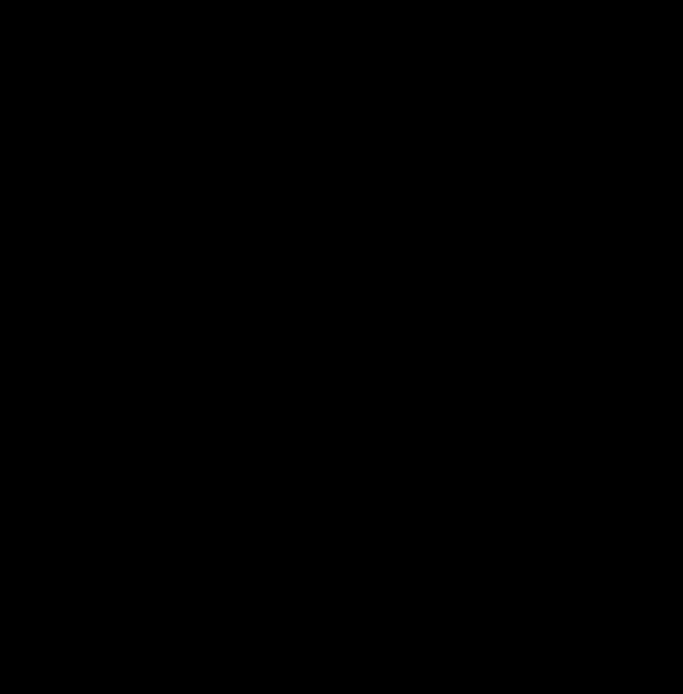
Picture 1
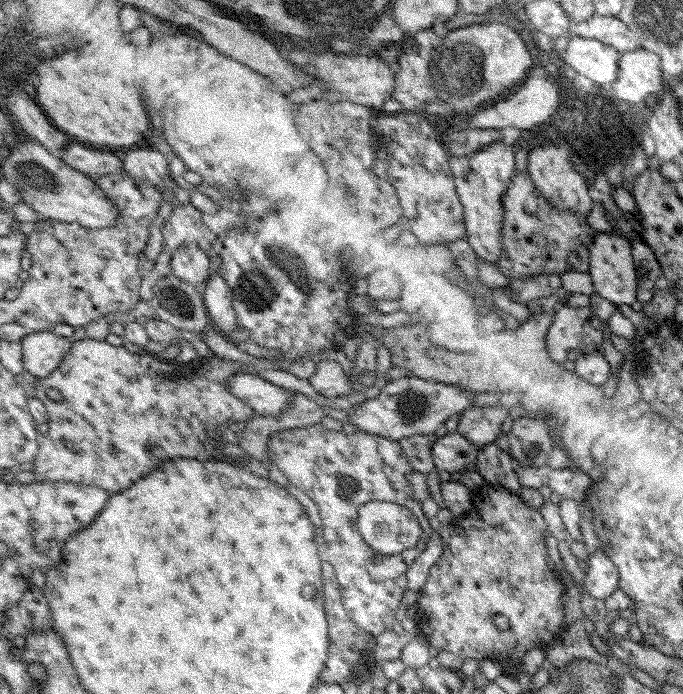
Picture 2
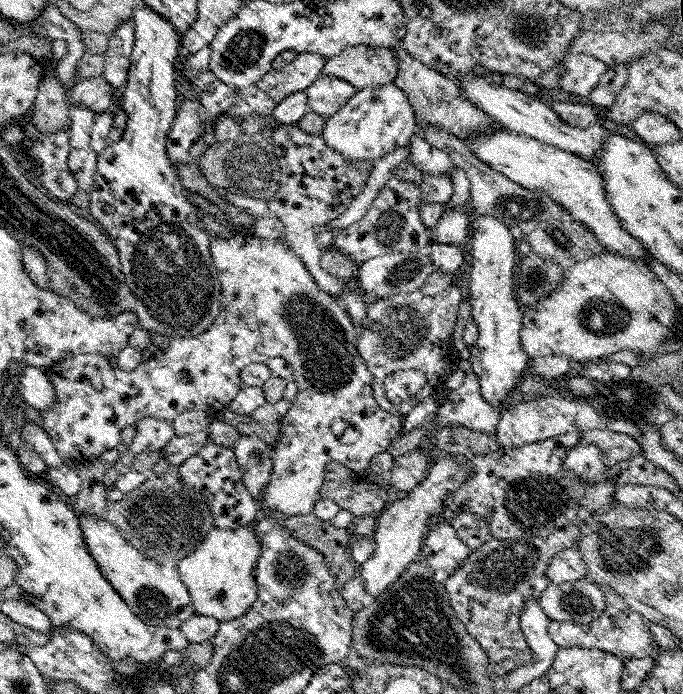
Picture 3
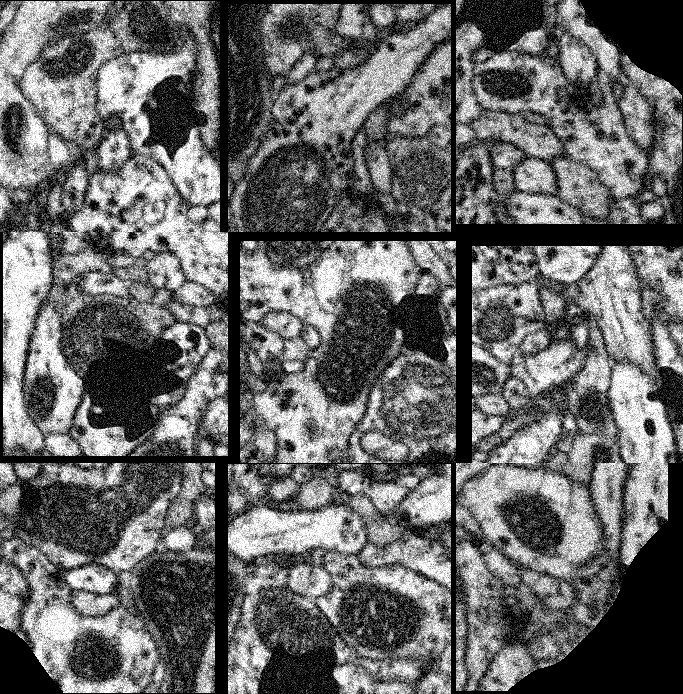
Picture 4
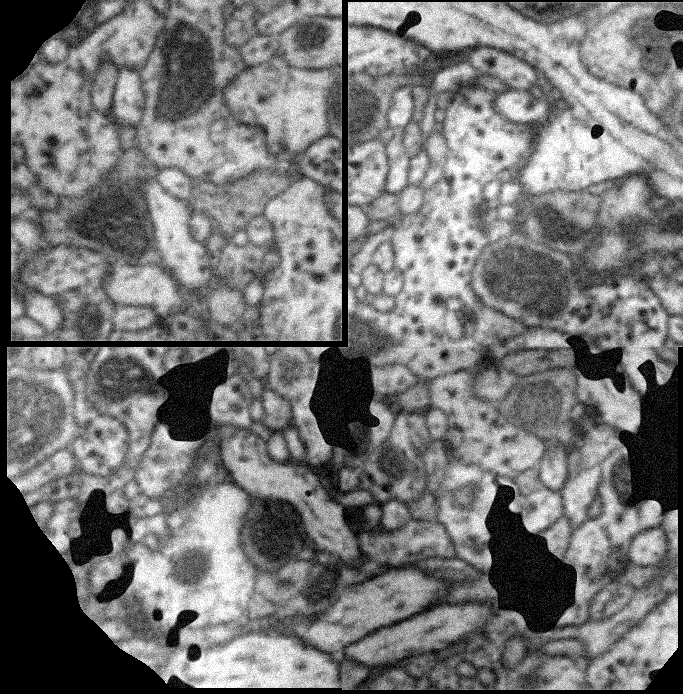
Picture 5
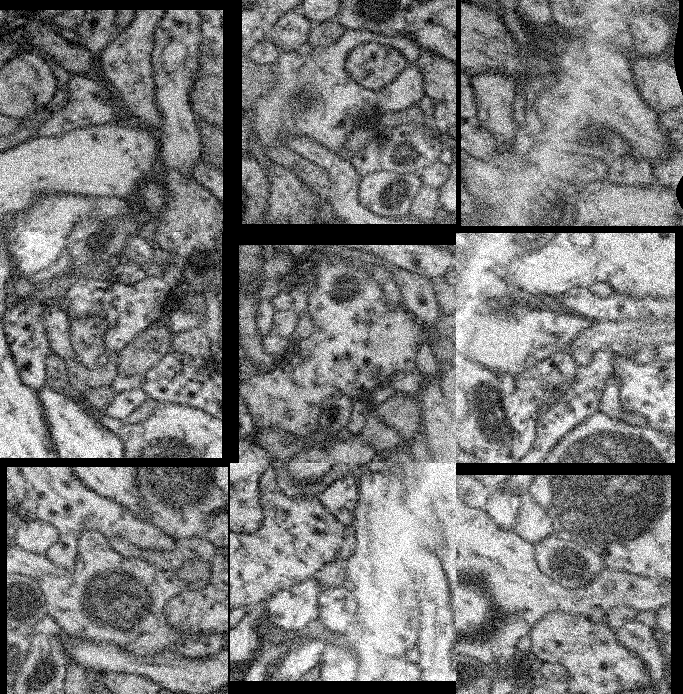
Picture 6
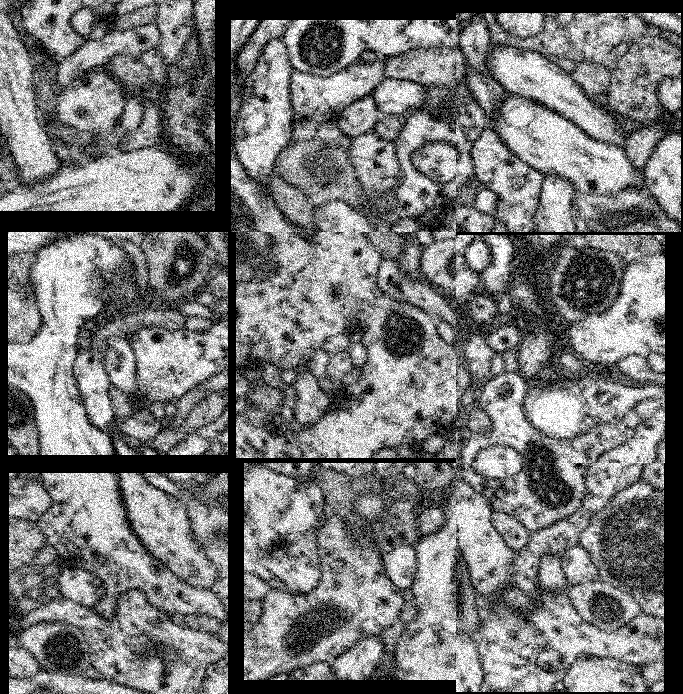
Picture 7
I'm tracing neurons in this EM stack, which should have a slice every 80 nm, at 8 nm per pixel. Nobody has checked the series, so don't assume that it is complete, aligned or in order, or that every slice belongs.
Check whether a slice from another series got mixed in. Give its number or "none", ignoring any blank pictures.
2

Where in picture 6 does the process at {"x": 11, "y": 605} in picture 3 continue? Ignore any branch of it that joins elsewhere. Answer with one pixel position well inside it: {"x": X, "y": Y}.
{"x": 31, "y": 535}

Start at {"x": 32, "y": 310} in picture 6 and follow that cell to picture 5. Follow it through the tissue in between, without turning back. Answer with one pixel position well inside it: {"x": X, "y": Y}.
{"x": 514, "y": 71}

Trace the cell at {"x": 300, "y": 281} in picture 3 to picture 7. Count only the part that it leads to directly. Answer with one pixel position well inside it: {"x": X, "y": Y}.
{"x": 413, "y": 386}

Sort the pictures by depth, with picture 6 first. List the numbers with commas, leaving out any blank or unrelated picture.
6, 7, 5, 3, 4

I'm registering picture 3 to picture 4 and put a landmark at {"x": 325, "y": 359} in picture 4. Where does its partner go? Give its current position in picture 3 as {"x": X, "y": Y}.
{"x": 302, "y": 372}

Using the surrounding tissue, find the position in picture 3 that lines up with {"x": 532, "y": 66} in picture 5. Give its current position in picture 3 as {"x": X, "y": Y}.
{"x": 11, "y": 420}

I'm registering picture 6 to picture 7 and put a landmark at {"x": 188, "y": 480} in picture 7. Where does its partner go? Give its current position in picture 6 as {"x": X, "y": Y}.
{"x": 122, "y": 415}

